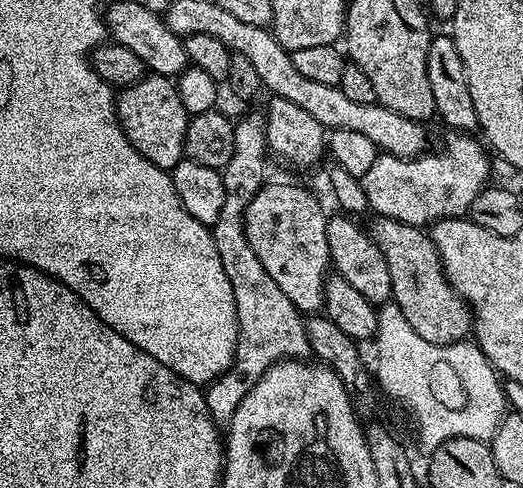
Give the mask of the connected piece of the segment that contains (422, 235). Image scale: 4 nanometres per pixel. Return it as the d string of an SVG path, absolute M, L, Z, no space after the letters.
M377 216L371 219L368 233L376 248L384 252L388 273L392 276L390 297L400 312L404 312L404 320L408 320L412 332L437 346L467 341L472 334L470 307L447 280L442 257L436 252L429 233L423 227L404 224L400 220Z

